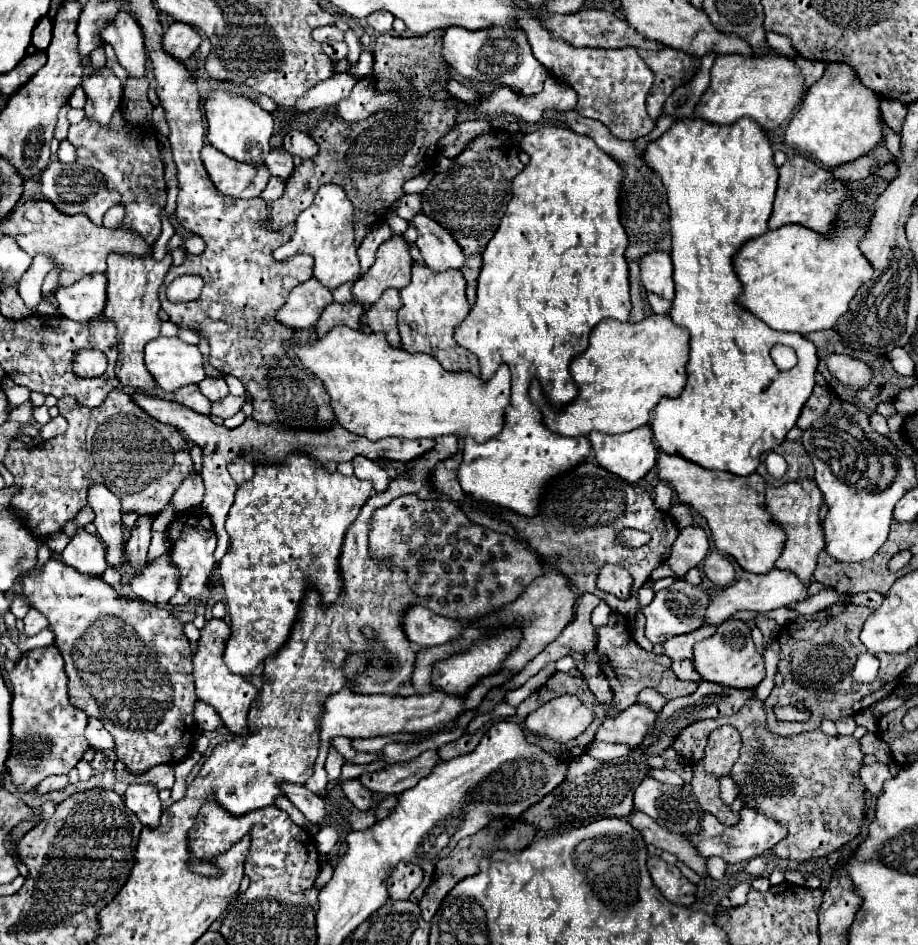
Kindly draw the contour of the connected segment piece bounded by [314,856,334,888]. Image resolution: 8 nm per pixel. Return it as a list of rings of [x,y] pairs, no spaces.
[[[320,856],[320,864],[322,864],[322,868],[320,868],[320,874],[318,874],[318,878],[316,878],[316,888],[322,888],[330,878],[332,878],[332,864],[328,862],[328,858],[326,856]]]

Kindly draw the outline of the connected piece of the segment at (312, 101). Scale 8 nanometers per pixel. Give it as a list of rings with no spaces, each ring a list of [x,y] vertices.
[[[340,72],[340,74],[332,76],[332,80],[324,80],[324,84],[320,84],[318,88],[312,88],[312,92],[308,92],[308,96],[304,96],[304,100],[300,100],[300,104],[296,104],[294,112],[298,114],[298,112],[316,110],[316,108],[336,106],[342,98],[350,96],[356,82],[358,82],[358,76],[354,76],[350,72]]]

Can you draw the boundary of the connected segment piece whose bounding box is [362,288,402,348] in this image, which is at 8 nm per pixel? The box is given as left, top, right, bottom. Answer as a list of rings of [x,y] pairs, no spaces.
[[[388,288],[376,304],[372,304],[366,314],[362,316],[362,322],[368,324],[374,332],[380,332],[386,336],[388,344],[394,348],[402,348],[398,326],[396,326],[396,316],[400,310],[400,294],[398,290]]]

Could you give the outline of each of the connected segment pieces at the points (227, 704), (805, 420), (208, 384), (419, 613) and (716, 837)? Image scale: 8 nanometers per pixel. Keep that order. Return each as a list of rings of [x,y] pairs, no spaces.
[[[212,618],[204,624],[204,628],[200,630],[202,636],[198,640],[198,650],[194,654],[194,670],[192,670],[192,676],[194,676],[194,684],[196,684],[196,694],[202,702],[210,704],[218,714],[220,718],[224,720],[226,728],[240,736],[242,732],[246,732],[246,716],[248,716],[248,710],[252,706],[252,702],[256,700],[258,696],[258,690],[254,688],[252,682],[248,682],[246,678],[242,676],[236,676],[232,672],[228,672],[224,660],[222,660],[222,652],[224,652],[224,640],[228,640],[228,632],[230,632],[230,626],[224,622],[224,620],[218,620],[218,618]]]
[[[816,386],[814,392],[812,392],[812,396],[808,398],[808,402],[804,404],[802,414],[800,414],[798,422],[796,422],[796,426],[798,426],[800,430],[810,428],[816,418],[820,418],[820,416],[826,414],[826,410],[828,410],[830,404],[832,404],[832,394],[830,394],[830,390],[828,390],[828,388],[822,388],[822,386]]]
[[[206,376],[200,384],[198,384],[198,388],[202,390],[202,394],[210,400],[210,402],[218,402],[218,400],[222,400],[226,394],[228,394],[228,384],[226,384],[226,380],[224,380],[224,376]]]
[[[412,606],[406,612],[404,632],[410,642],[428,648],[458,638],[462,632],[462,624],[458,620],[444,620],[434,612],[428,612],[428,608],[424,606]]]
[[[742,808],[740,811],[740,822],[734,826],[726,826],[722,824],[716,816],[708,812],[704,812],[701,820],[701,828],[698,834],[686,834],[686,840],[692,842],[692,846],[698,850],[700,856],[708,858],[708,856],[718,856],[728,864],[738,864],[738,862],[748,862],[754,856],[762,856],[764,852],[768,852],[774,844],[778,844],[784,836],[786,836],[786,828],[780,826],[778,822],[774,822],[772,818],[750,810],[750,808]]]

